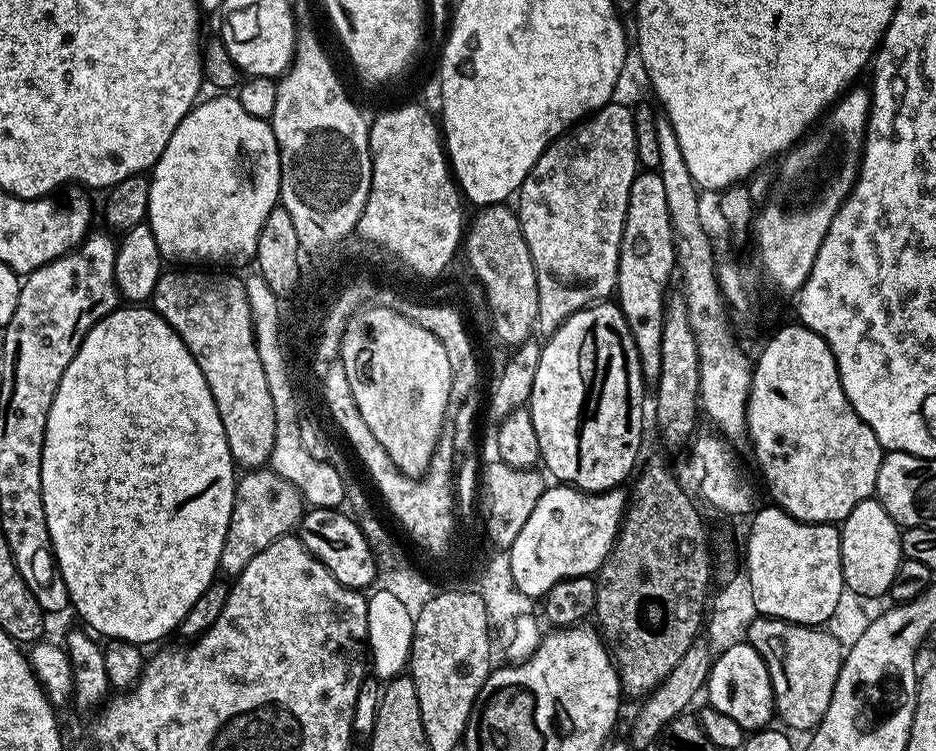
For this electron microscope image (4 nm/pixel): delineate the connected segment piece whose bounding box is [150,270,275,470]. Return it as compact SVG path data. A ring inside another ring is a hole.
M216 270L200 271L204 272L161 271L152 291L150 304L155 315L162 317L176 331L178 338L182 338L182 342L190 350L194 362L198 362L210 386L210 394L218 406L233 461L244 470L259 468L269 463L271 450L274 449L275 414L266 375L256 349L255 330L252 327L250 302L247 300L244 280L240 276L219 276L216 273L219 271Z

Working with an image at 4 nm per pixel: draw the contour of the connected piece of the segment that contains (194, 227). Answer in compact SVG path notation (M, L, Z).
M216 94L213 100L201 99L178 122L178 130L166 142L162 158L151 169L148 185L150 206L146 222L165 261L201 260L204 266L251 265L258 250L262 222L270 218L270 210L278 207L280 199L280 151L271 123L246 114L235 95Z

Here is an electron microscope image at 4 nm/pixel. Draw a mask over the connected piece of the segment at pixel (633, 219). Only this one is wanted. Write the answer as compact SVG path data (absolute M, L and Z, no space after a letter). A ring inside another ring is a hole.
M637 171L630 186L630 202L622 230L614 300L620 305L630 326L640 369L648 382L655 382L662 370L664 302L670 292L668 283L672 280L672 271L675 273L677 268L676 238L673 235L671 212L667 209L665 183L659 171Z

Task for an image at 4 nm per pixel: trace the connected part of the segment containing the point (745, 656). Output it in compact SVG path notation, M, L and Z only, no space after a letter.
M743 642L719 653L713 659L706 685L707 703L722 714L734 718L745 730L767 729L774 720L772 679L763 658L751 644Z

